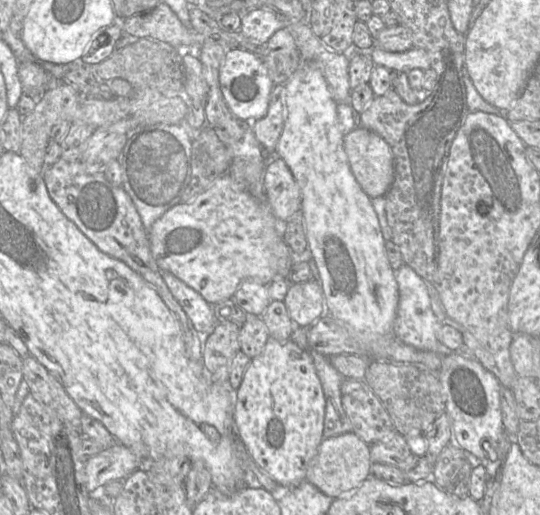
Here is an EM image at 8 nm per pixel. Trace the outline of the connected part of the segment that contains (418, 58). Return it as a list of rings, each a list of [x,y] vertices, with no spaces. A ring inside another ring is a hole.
[[[373,46],[369,55],[375,65],[384,66],[397,73],[409,72],[414,68],[424,71],[431,68],[426,51],[420,48],[411,48],[404,52],[389,52]]]

